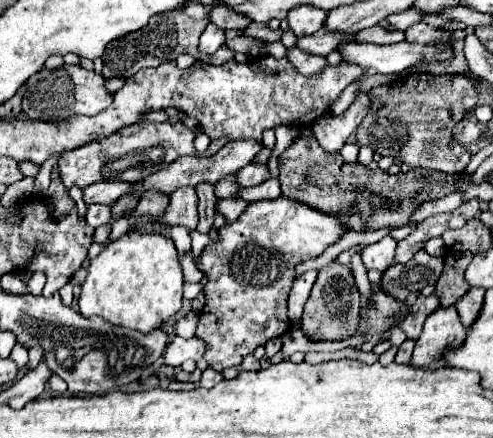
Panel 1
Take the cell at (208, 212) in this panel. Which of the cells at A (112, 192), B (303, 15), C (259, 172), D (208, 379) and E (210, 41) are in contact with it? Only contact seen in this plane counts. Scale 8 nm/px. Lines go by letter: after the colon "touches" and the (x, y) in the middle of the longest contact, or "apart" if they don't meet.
A: apart
B: apart
C: apart
D: apart
E: apart

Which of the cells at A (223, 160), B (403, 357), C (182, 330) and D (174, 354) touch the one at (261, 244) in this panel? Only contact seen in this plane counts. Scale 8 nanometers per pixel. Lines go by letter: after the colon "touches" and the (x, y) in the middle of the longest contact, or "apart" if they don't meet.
A: apart
B: apart
C: touches (196, 324)
D: touches (203, 342)

